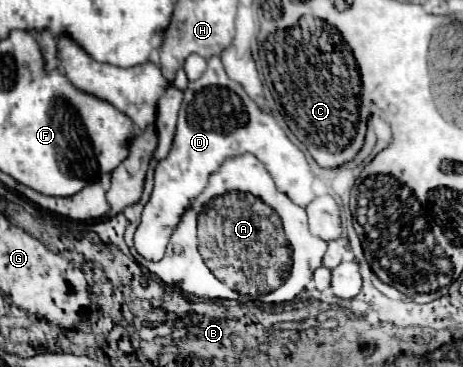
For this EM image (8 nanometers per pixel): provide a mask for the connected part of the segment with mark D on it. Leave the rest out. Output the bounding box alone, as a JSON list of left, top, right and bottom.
[135,57,315,261]

